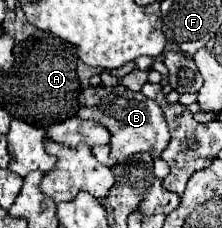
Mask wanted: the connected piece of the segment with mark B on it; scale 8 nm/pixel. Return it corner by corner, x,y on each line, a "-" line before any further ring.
91,86
79,94
79,118
95,120
103,124
111,132
111,158
115,162
123,162
129,156
135,154
151,154
153,158
161,156
161,152
169,144
169,128
165,124
161,108
145,98
141,92
131,92
125,86
113,86
113,88
101,88

